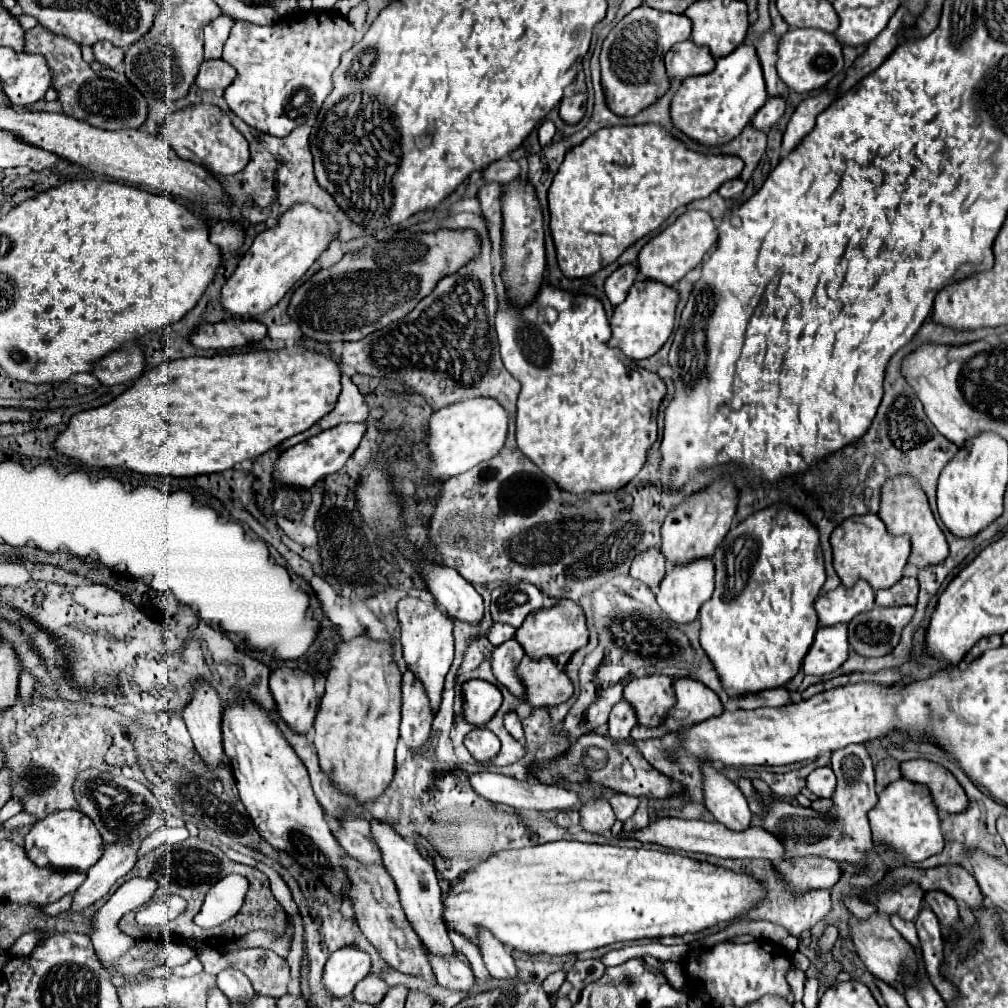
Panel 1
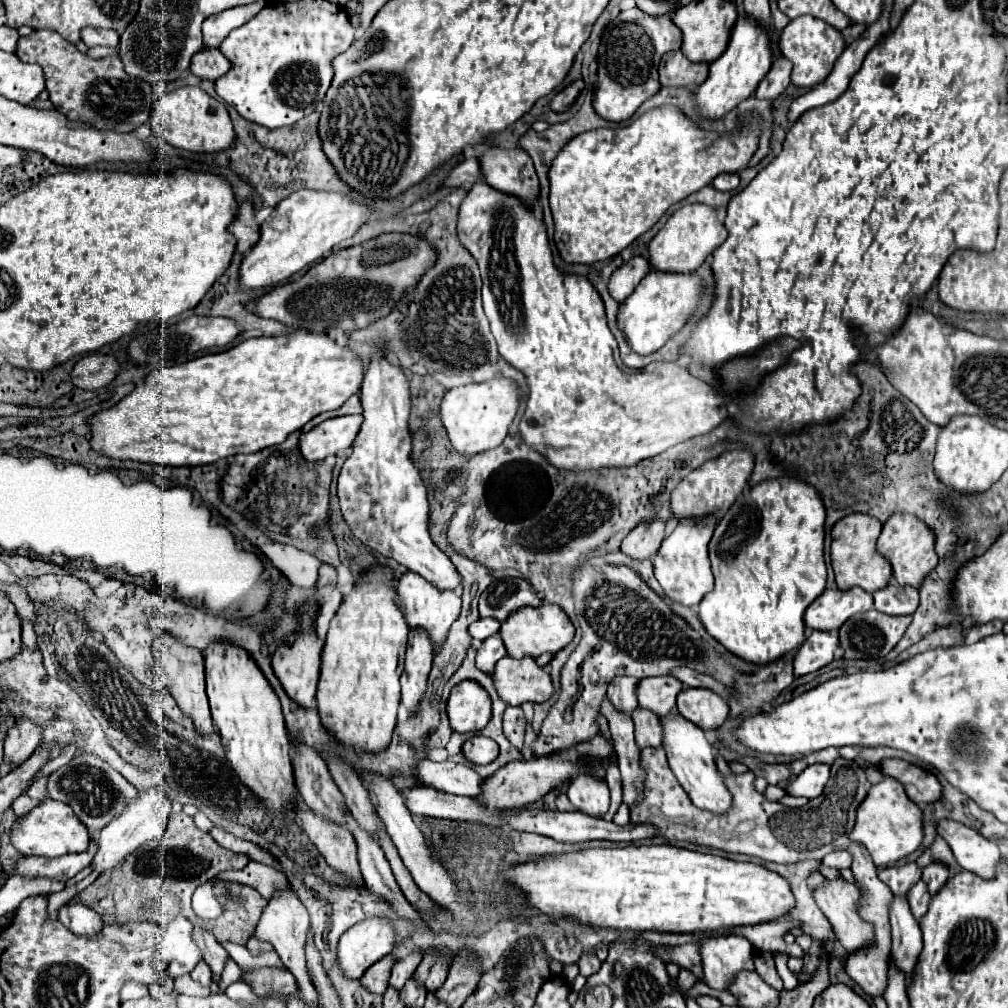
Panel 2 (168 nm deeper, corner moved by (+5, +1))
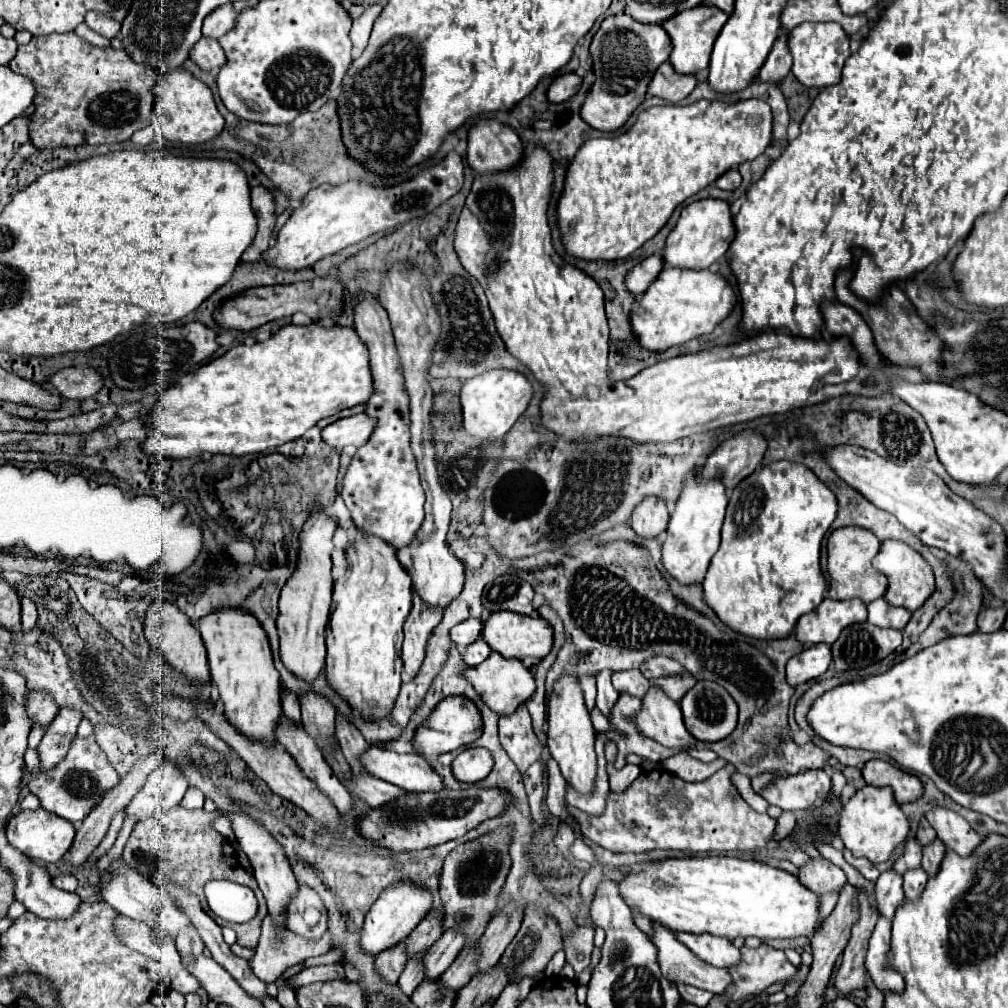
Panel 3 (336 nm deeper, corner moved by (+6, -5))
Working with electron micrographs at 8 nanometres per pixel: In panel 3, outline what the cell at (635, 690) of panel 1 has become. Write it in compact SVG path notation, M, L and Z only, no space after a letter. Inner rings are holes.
M685 671L683 675L661 677L661 679L657 679L655 683L657 683L669 697L673 697L675 701L679 701L679 699L697 683L697 679L695 679L689 671Z

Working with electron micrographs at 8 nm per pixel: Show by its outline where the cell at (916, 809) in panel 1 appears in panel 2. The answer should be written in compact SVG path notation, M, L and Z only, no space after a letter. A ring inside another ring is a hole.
M886 777L878 785L872 785L868 791L868 797L862 801L856 813L856 825L854 831L850 833L850 839L862 843L874 865L884 867L884 865L894 865L914 853L924 839L924 829L922 829L922 811L920 807L906 795L906 789L900 781Z

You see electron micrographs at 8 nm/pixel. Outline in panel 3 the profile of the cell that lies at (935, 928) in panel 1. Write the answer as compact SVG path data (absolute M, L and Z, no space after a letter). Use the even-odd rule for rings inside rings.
M923 867L905 871L905 875L903 875L903 891L905 891L905 897L907 899L917 899L921 895L921 889L925 889L927 879L929 877L927 877L927 873L925 873Z

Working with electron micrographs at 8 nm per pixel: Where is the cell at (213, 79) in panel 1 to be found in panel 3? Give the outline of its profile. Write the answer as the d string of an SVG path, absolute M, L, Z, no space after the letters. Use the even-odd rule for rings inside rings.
M201 37L197 41L197 45L193 45L193 49L189 51L189 57L203 71L211 71L215 75L221 69L221 65L225 63L225 53L223 53L219 41L217 39L209 39L209 37Z

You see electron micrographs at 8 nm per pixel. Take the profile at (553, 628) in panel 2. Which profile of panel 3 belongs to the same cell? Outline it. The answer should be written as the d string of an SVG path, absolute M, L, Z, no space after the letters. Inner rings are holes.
M499 611L499 613L491 613L483 621L481 637L493 651L501 653L507 659L511 659L511 657L515 657L515 659L525 659L525 657L543 659L553 647L551 633L553 633L553 629L541 617L529 617L529 615L521 615L521 613L513 613L513 611Z

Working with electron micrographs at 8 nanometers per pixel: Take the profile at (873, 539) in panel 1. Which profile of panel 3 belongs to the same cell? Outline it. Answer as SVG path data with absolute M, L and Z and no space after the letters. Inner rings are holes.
M845 527L835 529L827 539L827 571L829 571L829 597L831 599L861 599L871 603L885 595L887 579L871 567L873 557L879 553L879 541L865 529Z

